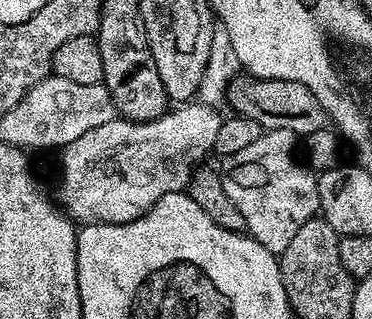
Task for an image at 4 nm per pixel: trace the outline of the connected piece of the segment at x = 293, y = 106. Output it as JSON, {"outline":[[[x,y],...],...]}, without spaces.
{"outline":[[[245,72],[239,73],[228,84],[225,105],[231,106],[234,114],[256,120],[263,131],[283,130],[292,132],[295,136],[305,136],[323,129],[328,122],[320,100],[316,100],[316,96],[312,96],[312,92],[308,92],[308,88],[304,88],[304,84],[296,80],[268,80],[253,78]]]}

